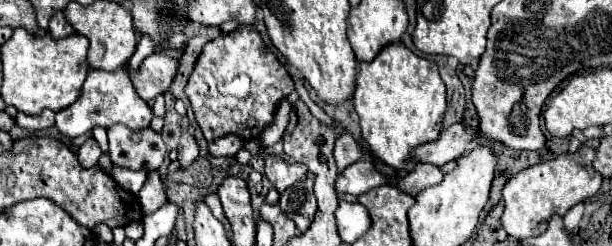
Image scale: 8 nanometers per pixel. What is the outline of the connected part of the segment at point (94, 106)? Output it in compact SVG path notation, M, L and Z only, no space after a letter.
M89 69L79 101L69 105L67 109L57 111L55 127L65 137L75 139L75 137L95 129L95 127L109 129L115 123L121 123L121 125L125 125L125 127L129 127L133 131L139 131L139 129L149 127L151 119L153 119L153 113L151 113L149 105L135 93L135 89L131 85L131 79L127 77L127 73L123 73L123 69L119 69L119 71Z

